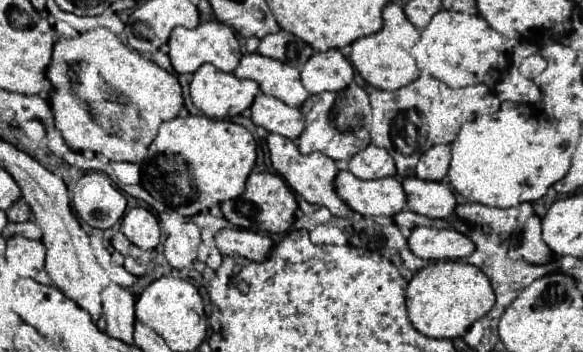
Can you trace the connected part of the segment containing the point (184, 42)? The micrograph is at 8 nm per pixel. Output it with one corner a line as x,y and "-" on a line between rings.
202,21
194,29
174,27
174,31
170,33
170,39
168,39
166,45
168,45
170,63
172,63
174,71
178,71
178,73
194,73
206,61
212,63
216,69
234,71
234,67
240,61
238,41
236,41
232,29
224,23
220,23
220,21

